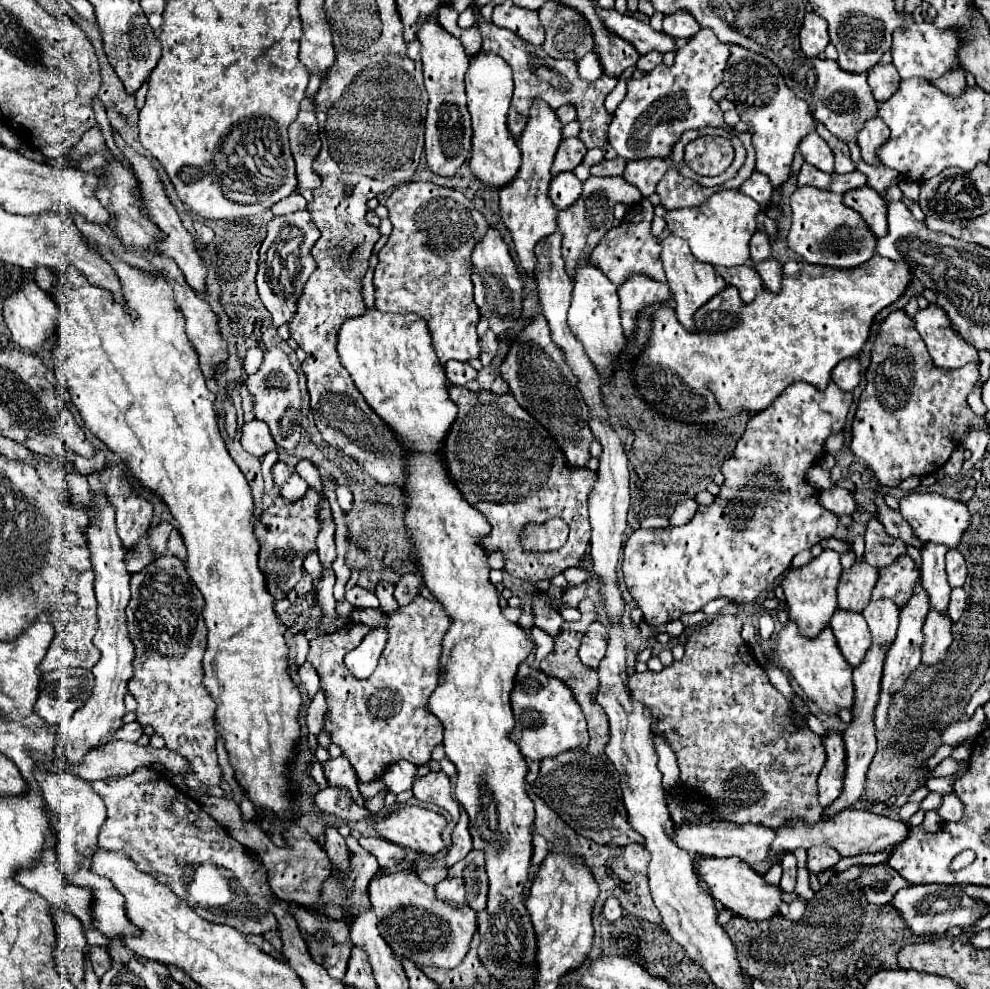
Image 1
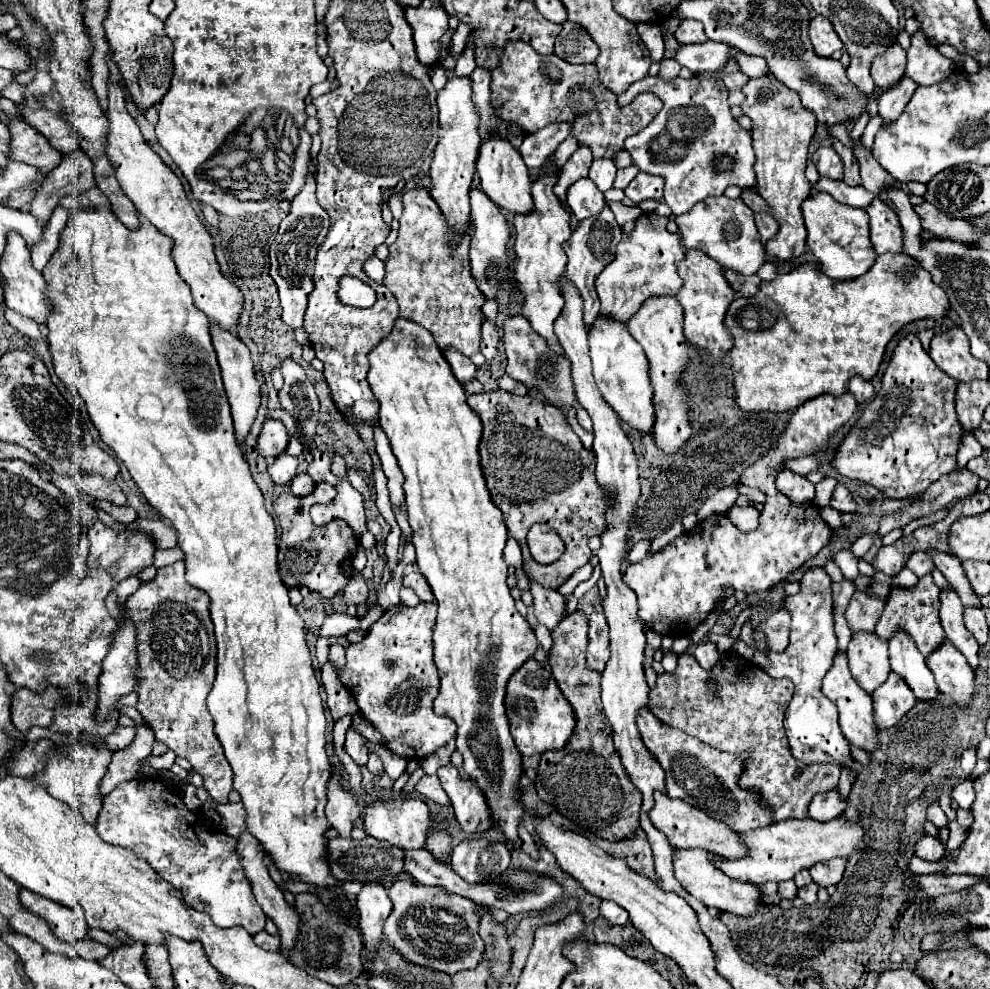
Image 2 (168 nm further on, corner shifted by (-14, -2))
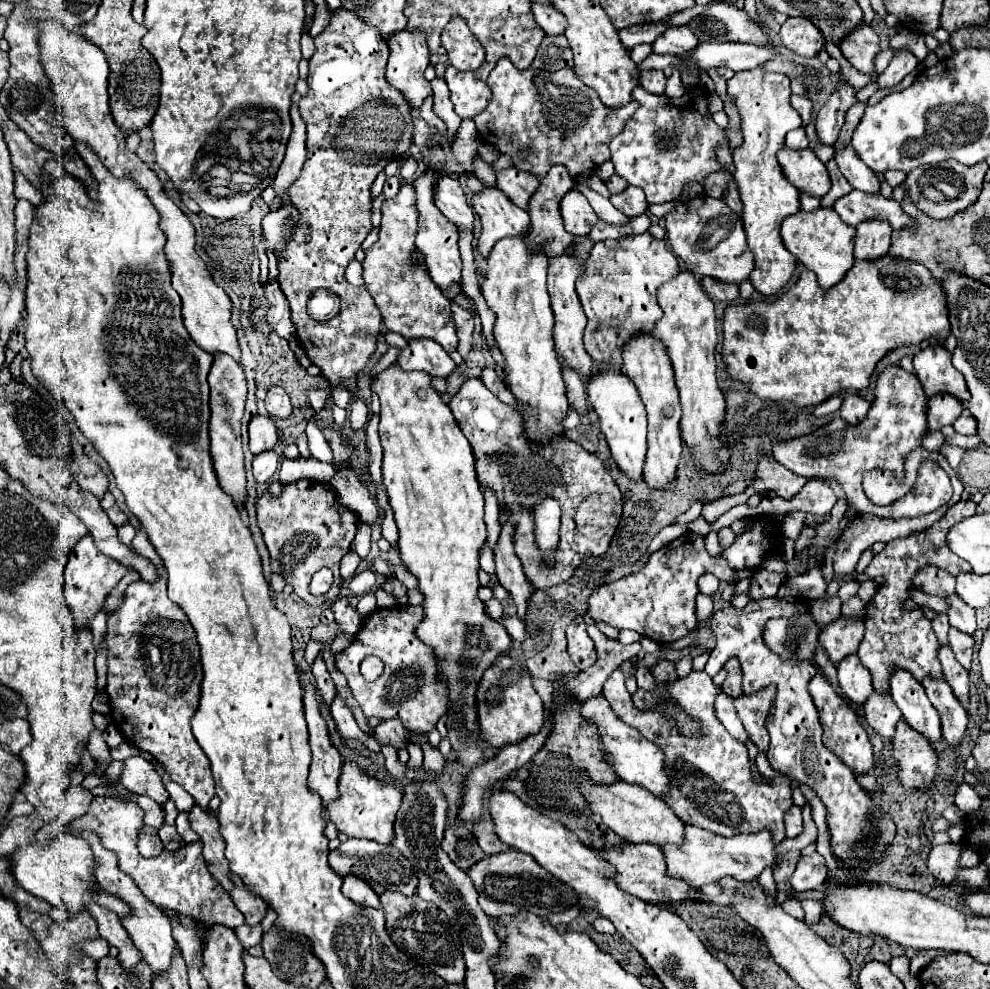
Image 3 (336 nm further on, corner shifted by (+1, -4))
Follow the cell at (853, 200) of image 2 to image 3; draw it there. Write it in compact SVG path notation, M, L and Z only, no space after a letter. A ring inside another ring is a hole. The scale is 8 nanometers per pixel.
M853 190L845 194L843 198L835 200L833 210L851 226L857 226L859 222L867 218L887 220L893 230L901 230L901 228L909 228L917 224L913 216L901 210L899 202L889 200L881 194L865 194L859 190Z

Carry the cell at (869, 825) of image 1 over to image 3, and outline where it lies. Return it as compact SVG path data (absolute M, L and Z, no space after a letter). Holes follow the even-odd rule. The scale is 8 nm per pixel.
M687 824L685 846L663 846L663 852L671 876L687 880L693 888L701 888L703 884L715 884L725 876L731 876L737 882L749 882L759 878L759 874L765 868L775 870L779 866L777 846L779 844L773 840L773 832L767 828L753 834L737 834L733 838L725 838L711 830L703 830Z

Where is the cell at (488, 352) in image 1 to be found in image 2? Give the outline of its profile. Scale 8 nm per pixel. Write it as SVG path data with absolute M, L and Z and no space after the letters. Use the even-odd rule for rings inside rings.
M486 320L482 322L482 342L480 342L480 352L484 354L484 358L490 362L496 356L496 346L498 346L498 328L494 322Z

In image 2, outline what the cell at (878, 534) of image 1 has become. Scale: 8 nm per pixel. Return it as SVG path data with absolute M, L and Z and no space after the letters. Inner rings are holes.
M914 552L910 556L906 568L910 568L918 578L922 578L922 576L934 572L934 562L932 562L930 554L926 554L926 552Z

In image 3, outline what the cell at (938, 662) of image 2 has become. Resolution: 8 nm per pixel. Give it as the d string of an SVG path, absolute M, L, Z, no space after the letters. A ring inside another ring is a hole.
M927 676L923 680L923 688L925 688L931 704L939 712L943 738L951 746L957 746L963 740L965 730L967 730L967 712L965 712L965 708L961 706L961 702L957 702L957 696L949 688L945 676L941 676L941 678Z

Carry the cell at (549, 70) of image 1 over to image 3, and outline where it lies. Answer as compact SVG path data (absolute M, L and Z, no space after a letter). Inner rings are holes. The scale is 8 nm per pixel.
M501 58L497 66L491 70L487 78L487 86L493 92L491 102L483 112L479 112L473 120L477 124L477 130L481 134L483 142L491 142L497 146L501 154L509 154L515 160L515 166L519 170L533 172L535 176L543 178L551 166L565 164L569 168L569 174L575 178L585 172L593 172L595 166L609 160L609 142L625 128L627 120L637 112L639 102L631 100L629 104L611 110L605 108L603 102L597 98L597 92L585 86L573 72L573 68L561 68L559 72L543 72L535 68L519 70L513 66L509 58ZM519 150L525 150L529 154L517 154Z

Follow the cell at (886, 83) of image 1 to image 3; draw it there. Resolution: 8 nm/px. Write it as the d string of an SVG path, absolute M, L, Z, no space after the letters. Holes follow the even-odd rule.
M863 26L861 30L853 30L845 42L841 42L843 56L861 72L861 74L875 74L875 56L879 54L879 36L873 32L871 26Z

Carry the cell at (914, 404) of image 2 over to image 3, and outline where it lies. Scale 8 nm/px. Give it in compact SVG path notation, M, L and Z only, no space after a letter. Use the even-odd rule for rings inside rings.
M893 364L879 374L875 400L865 420L861 420L857 426L851 426L839 416L813 434L801 436L793 442L773 444L773 456L779 464L799 476L837 480L847 494L849 504L857 508L857 514L868 513L887 518L891 516L891 505L874 504L865 496L863 476L871 470L889 470L895 478L905 478L905 458L915 448L921 448L923 436L929 430L925 408L927 396L917 374L911 374L899 364Z

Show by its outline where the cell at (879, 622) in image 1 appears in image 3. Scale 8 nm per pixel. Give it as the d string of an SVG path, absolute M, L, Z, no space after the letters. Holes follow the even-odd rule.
M895 668L889 680L889 688L907 724L927 736L931 742L937 742L941 738L939 714L929 702L923 686L913 678L913 674L903 668Z

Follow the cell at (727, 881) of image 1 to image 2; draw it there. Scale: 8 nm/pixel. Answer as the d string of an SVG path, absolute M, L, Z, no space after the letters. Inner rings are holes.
M688 848L688 850L674 850L674 876L682 884L682 888L698 898L708 908L716 908L720 912L734 912L740 916L750 916L760 906L760 890L754 884L736 882L718 868L714 868L712 858L702 848Z

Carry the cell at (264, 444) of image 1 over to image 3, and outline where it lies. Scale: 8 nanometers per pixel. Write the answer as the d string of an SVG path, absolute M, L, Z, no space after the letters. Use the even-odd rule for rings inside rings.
M255 416L249 422L249 450L251 454L261 454L265 450L273 450L279 442L275 422L265 416Z

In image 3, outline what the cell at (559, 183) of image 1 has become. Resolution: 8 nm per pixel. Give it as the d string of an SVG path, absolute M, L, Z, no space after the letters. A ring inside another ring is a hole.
M569 190L561 200L561 216L565 222L565 230L575 236L589 234L593 224L597 222L597 214L589 206L587 198L579 190Z

